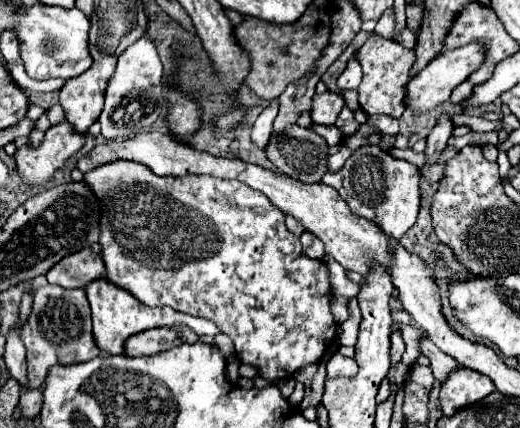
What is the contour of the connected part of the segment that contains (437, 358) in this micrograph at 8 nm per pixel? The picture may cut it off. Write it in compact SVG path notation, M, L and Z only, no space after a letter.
M421 338L419 352L431 360L433 376L435 376L439 382L441 382L453 368L459 366L455 360L451 360L451 356L439 352L439 348L435 348L435 344L431 344L431 340L427 340L427 338Z

